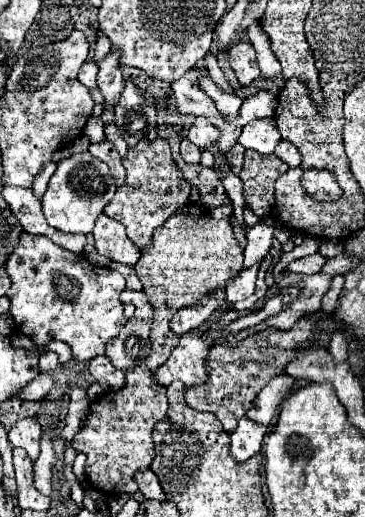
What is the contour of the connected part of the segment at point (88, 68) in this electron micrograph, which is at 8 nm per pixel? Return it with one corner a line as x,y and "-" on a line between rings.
85,62
85,64
81,66
81,70
79,70
79,82
81,82
83,86
87,86
89,90
95,90
95,88
97,88
97,78
95,78
95,74
97,74
97,64
95,64
95,62

